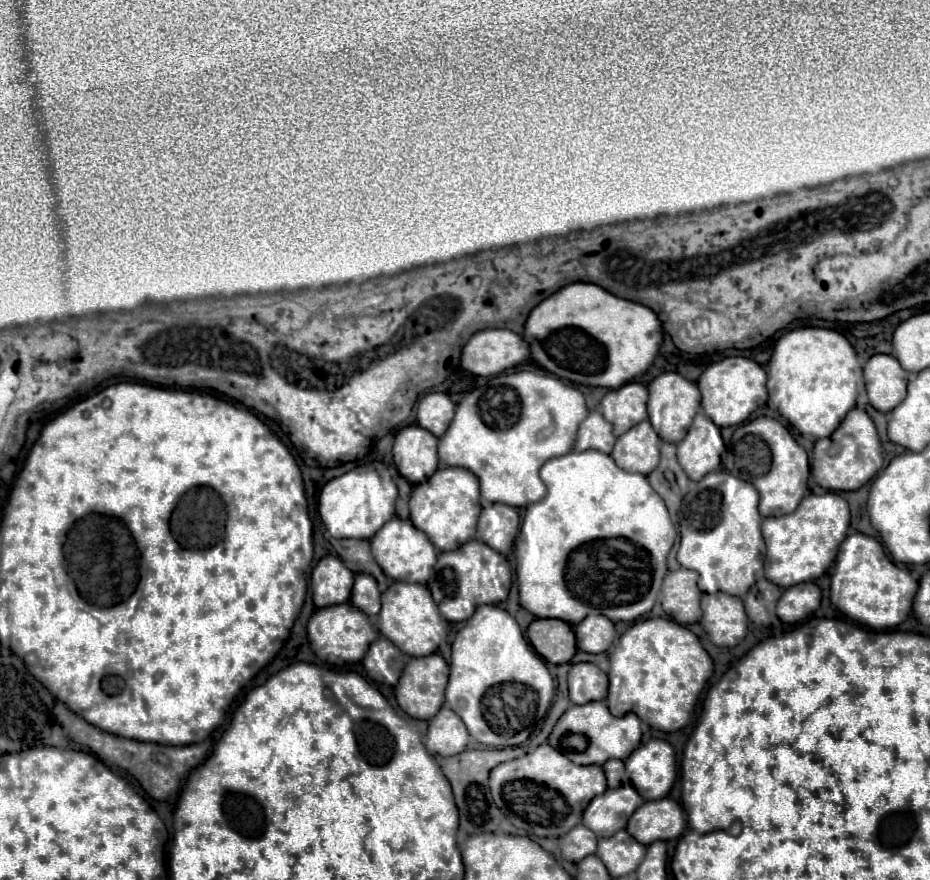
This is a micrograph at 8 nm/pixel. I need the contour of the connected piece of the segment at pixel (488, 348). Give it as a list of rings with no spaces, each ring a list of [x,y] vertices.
[[[480,330],[460,354],[460,366],[476,376],[494,376],[528,358],[528,344],[510,330]]]

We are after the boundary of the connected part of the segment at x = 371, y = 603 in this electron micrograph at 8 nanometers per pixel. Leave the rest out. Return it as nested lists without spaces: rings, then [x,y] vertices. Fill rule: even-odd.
[[[355,574],[350,602],[360,608],[366,616],[376,616],[380,612],[380,590],[370,574]]]

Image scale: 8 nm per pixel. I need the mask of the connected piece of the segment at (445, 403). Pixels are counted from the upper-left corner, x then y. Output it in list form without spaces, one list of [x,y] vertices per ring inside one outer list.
[[[430,392],[418,404],[418,424],[434,436],[442,436],[454,418],[454,402],[445,392]]]

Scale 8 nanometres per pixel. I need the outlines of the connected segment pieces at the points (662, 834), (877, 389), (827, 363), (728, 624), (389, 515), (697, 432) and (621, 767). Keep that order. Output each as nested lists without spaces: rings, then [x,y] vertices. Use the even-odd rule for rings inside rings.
[[[660,798],[644,802],[628,820],[626,830],[644,846],[656,840],[674,840],[686,830],[686,818],[678,802]]]
[[[874,354],[864,366],[864,382],[870,404],[880,412],[890,412],[906,396],[908,372],[890,354]]]
[[[800,327],[786,331],[776,342],[772,358],[766,365],[767,405],[777,411],[791,428],[804,436],[830,436],[850,408],[856,406],[856,380],[860,378],[860,362],[850,342],[836,330],[820,327]]]
[[[724,592],[702,596],[700,626],[716,646],[736,646],[746,636],[748,618],[744,604],[736,596]]]
[[[382,462],[358,466],[338,478],[326,482],[318,498],[318,512],[334,538],[372,538],[388,520],[394,518],[394,502],[398,490]]]
[[[704,414],[694,418],[686,438],[678,442],[678,462],[692,480],[700,480],[708,472],[718,470],[724,452],[720,428]]]
[[[608,760],[602,770],[606,772],[608,778],[608,788],[618,788],[626,782],[625,764],[622,760]]]

